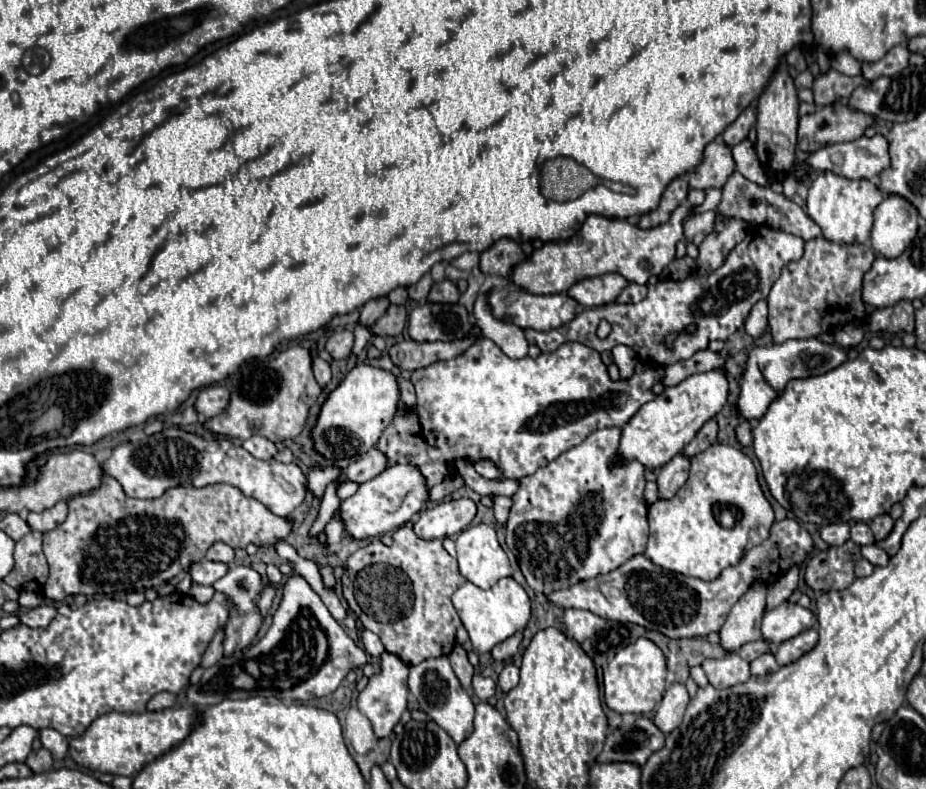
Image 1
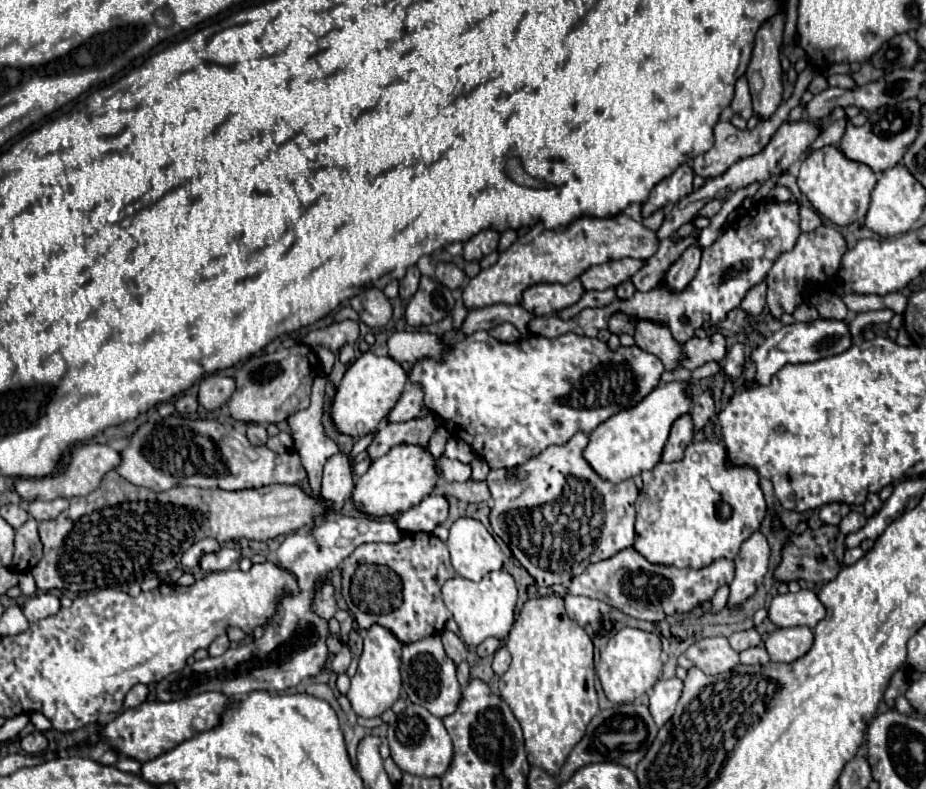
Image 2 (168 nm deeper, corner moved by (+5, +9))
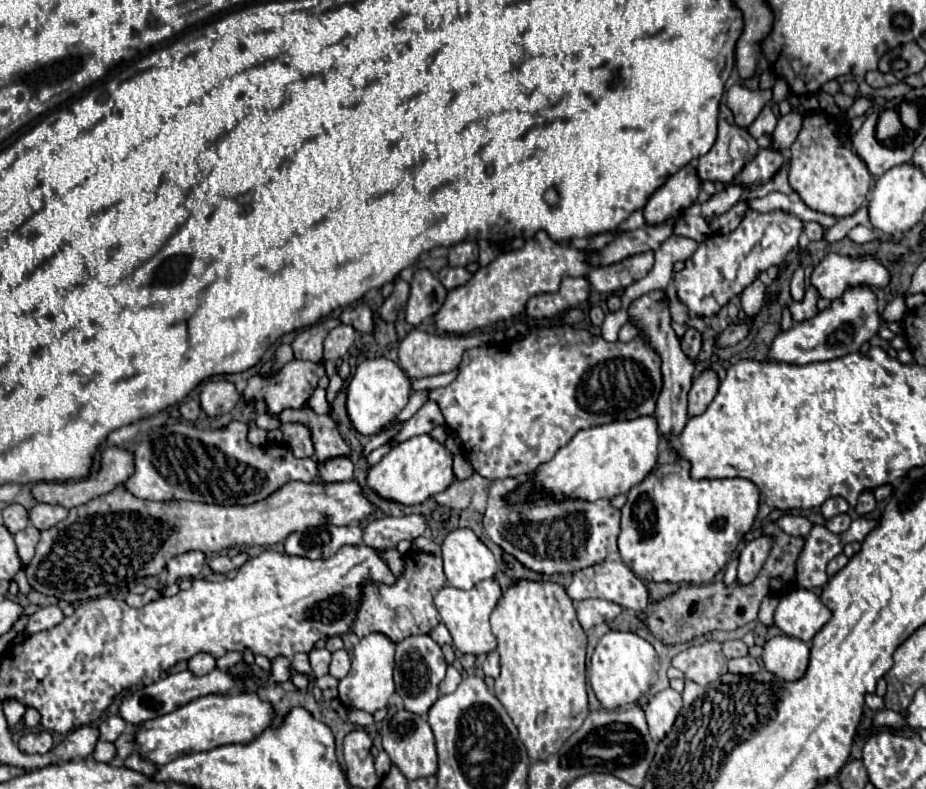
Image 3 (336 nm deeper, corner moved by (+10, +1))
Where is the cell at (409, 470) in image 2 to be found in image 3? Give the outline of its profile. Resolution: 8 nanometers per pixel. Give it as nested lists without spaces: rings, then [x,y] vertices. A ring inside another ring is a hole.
[[[413,436],[397,446],[391,448],[387,456],[381,458],[377,466],[373,466],[367,474],[367,486],[373,494],[383,500],[397,502],[403,506],[421,504],[427,498],[443,492],[453,482],[453,468],[451,468],[451,454],[445,446],[435,442],[431,436]]]

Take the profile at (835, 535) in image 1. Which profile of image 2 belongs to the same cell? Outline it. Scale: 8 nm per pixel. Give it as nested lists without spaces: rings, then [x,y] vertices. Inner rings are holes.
[[[832,502],[832,504],[826,504],[826,506],[820,508],[820,518],[822,518],[822,522],[836,526],[848,512],[850,512],[850,506],[848,504]]]

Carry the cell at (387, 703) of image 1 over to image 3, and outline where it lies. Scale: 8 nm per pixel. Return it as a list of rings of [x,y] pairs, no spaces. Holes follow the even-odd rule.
[[[383,634],[363,636],[353,648],[353,662],[349,674],[339,682],[339,700],[343,702],[343,706],[369,714],[385,708],[395,692],[391,666],[395,666],[395,644]]]

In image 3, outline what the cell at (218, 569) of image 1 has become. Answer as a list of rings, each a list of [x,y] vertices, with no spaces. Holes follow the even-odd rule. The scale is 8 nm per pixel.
[[[237,554],[235,558],[229,558],[229,556],[215,556],[209,560],[209,568],[217,574],[227,574],[231,570],[237,570],[241,568],[243,564],[247,562],[247,554]]]

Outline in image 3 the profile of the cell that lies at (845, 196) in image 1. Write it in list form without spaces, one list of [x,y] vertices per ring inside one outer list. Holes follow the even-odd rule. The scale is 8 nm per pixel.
[[[825,112],[807,114],[803,118],[803,130],[791,146],[789,184],[811,210],[843,218],[855,214],[867,202],[871,174],[865,162],[851,148],[839,144],[835,138],[837,126],[837,120]]]

